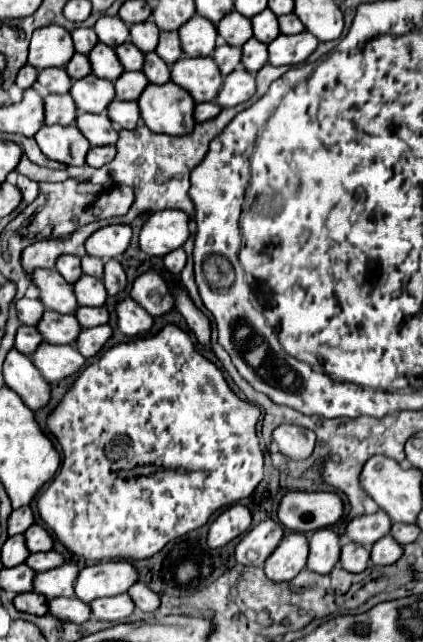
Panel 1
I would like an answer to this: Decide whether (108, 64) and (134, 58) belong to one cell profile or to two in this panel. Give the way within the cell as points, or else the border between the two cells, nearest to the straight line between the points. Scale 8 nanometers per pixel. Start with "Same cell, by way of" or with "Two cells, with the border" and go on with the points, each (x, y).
Two cells, with the border (114, 48), (115, 52), (117, 53), (118, 59), (121, 61), (122, 67), (125, 68), (126, 71)

